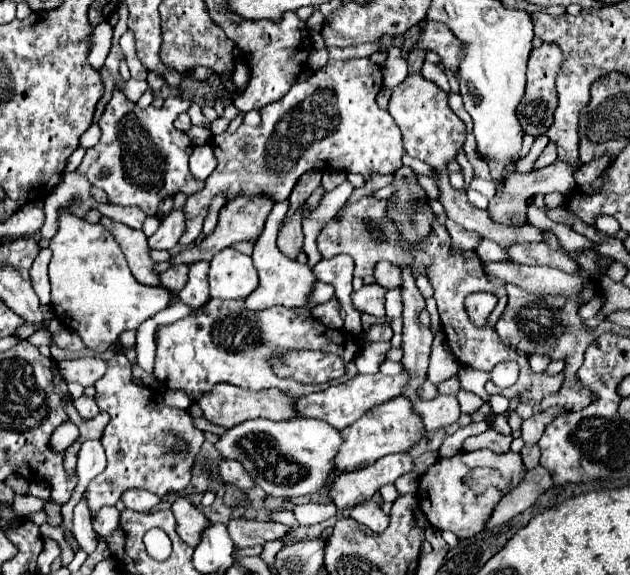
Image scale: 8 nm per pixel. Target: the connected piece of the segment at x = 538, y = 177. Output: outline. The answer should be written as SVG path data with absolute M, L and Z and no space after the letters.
M555 162L547 168L541 168L537 172L527 172L527 174L509 174L503 180L503 190L497 192L487 206L487 212L493 222L499 224L513 224L513 226L523 226L527 224L527 206L533 196L541 192L569 192L575 186L573 174L577 172L575 166L563 166L563 162Z

